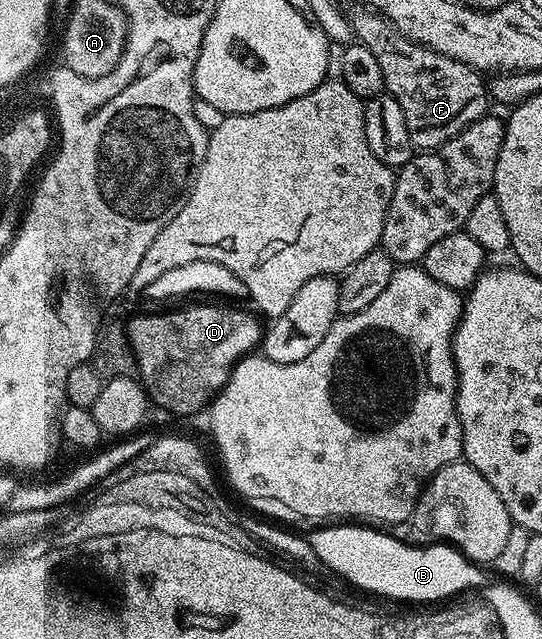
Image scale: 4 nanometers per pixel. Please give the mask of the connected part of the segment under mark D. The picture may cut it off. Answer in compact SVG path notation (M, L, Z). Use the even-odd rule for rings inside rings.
M188 306L169 314L140 314L126 322L129 344L136 357L136 374L151 405L161 406L172 414L196 414L203 406L205 409L228 382L237 362L251 355L255 346L257 349L261 345L262 322L255 313L252 314L232 306Z

